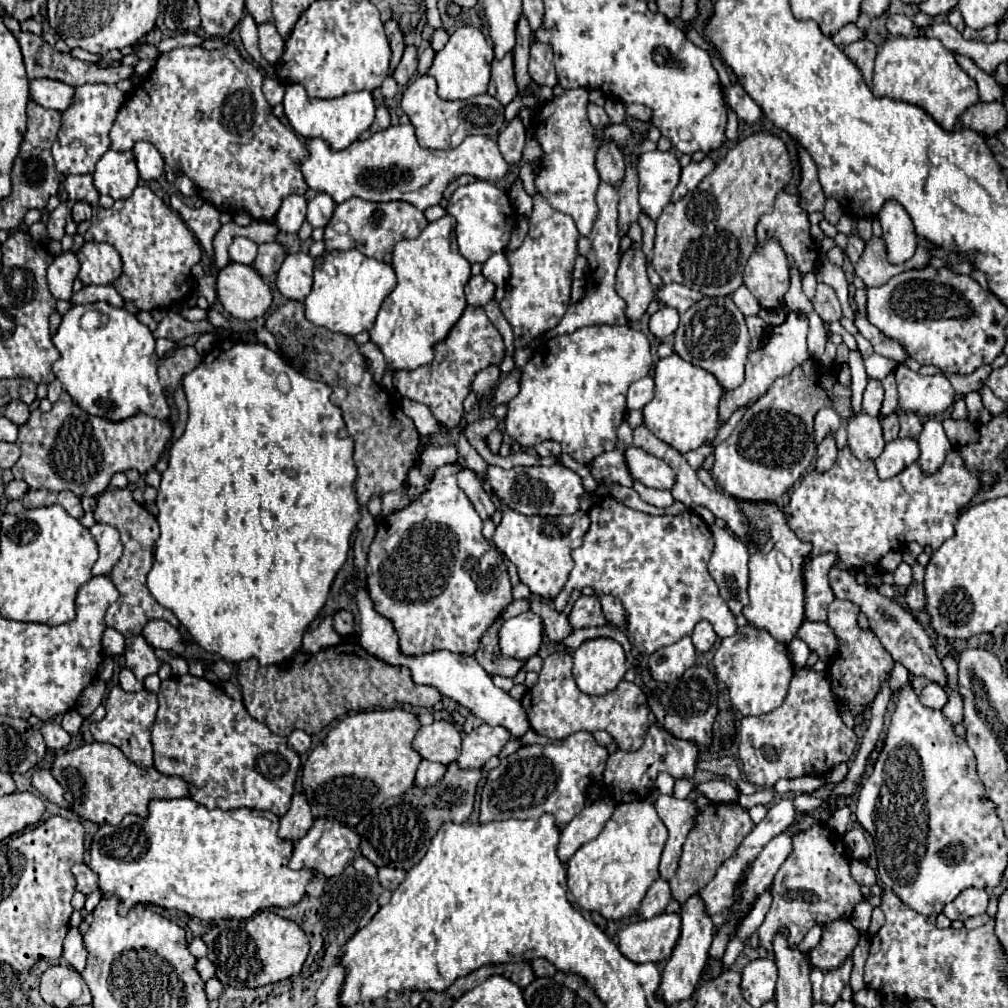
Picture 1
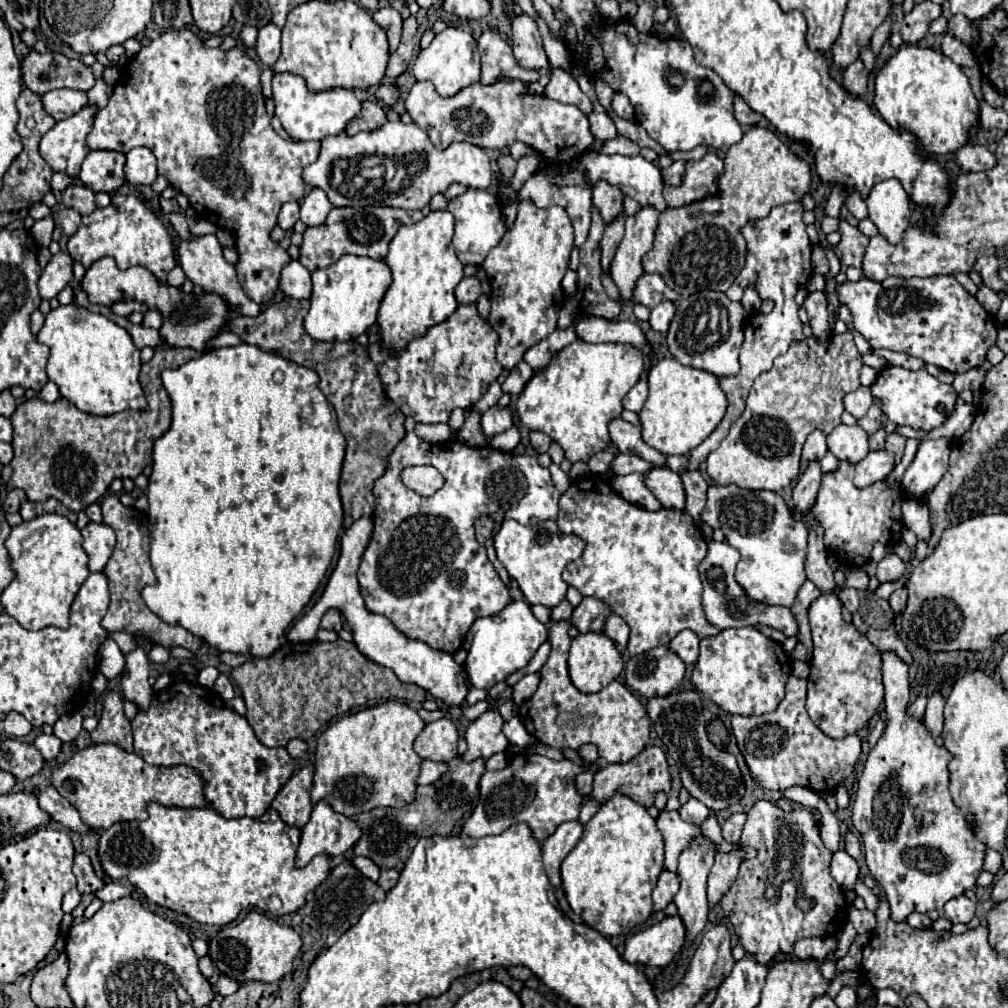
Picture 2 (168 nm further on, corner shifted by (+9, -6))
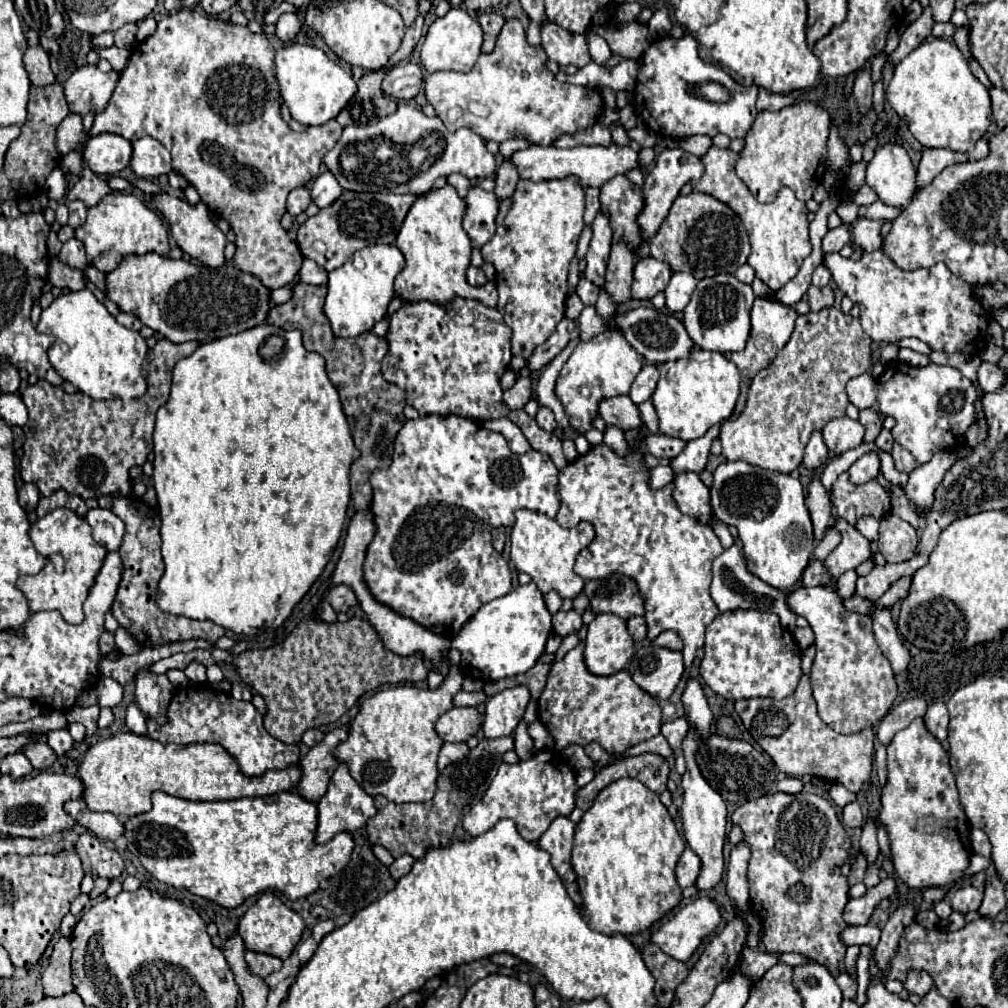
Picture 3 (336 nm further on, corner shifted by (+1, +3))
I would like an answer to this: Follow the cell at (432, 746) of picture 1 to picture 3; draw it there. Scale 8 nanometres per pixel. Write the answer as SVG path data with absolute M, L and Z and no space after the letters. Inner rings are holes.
M451 708L445 712L435 730L443 742L467 742L471 736L477 734L481 726L481 716L475 708Z

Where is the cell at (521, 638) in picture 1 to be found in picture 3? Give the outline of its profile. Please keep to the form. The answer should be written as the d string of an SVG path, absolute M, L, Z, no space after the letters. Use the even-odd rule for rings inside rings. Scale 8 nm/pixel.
M529 582L515 588L503 598L483 604L479 612L451 640L451 644L461 652L463 674L471 678L475 676L485 682L495 682L533 668L537 658L545 650L545 642L551 636L551 630L551 614L545 608L543 594L535 586L535 582Z

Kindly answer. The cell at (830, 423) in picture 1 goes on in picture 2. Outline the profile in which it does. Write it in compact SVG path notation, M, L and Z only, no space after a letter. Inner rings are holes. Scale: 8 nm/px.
M813 431L805 445L803 445L803 461L817 461L827 453L827 443L825 443L825 433L823 431Z

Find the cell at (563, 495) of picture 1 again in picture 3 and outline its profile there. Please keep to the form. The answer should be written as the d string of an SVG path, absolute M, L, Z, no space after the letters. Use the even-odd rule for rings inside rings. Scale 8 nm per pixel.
M423 416L419 420L407 420L403 424L403 428L399 430L397 438L395 438L395 452L393 452L393 462L389 468L385 470L375 470L371 474L371 486L373 486L373 502L371 502L371 512L373 512L373 520L377 526L375 538L367 548L365 554L365 582L371 590L371 594L385 606L393 608L397 614L415 620L417 624L421 624L423 628L443 636L443 638L455 638L461 628L471 620L471 616L485 604L491 602L495 598L501 598L505 594L509 594L513 590L511 584L511 570L505 562L505 558L495 552L493 546L489 546L489 536L491 530L495 526L511 526L513 524L513 512L527 508L533 512L541 512L549 518L553 518L559 512L559 496L557 496L557 482L559 482L559 470L555 468L553 460L537 450L529 450L521 456L513 454L505 442L505 438L497 432L487 430L483 424L461 418L461 416Z

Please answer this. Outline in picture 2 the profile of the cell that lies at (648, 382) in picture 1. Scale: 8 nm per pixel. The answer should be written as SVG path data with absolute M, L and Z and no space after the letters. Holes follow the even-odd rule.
M641 379L641 381L637 381L637 383L633 385L633 389L625 395L623 407L629 409L629 411L639 413L639 411L643 409L643 405L645 405L645 399L647 399L647 381Z

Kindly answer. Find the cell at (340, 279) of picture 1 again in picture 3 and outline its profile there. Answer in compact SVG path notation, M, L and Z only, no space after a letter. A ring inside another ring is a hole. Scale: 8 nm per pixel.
M377 244L377 246L367 246L367 248L355 252L355 259L351 258L341 268L329 272L329 282L327 282L329 292L325 298L323 314L329 318L335 336L341 336L341 338L359 336L359 334L371 330L375 322L385 318L387 306L393 300L393 280L403 270L403 266L405 266L405 258L397 246L379 246Z

